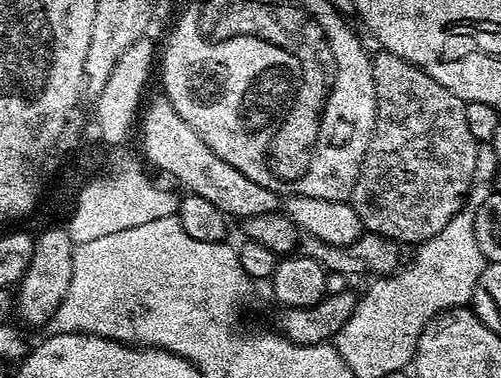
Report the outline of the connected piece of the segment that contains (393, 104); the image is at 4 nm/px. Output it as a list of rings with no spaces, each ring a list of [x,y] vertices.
[[[379,50],[377,54],[372,59],[372,81],[376,85],[374,136],[370,138],[348,201],[356,209],[367,232],[382,235],[399,245],[419,245],[436,237],[444,225],[458,217],[461,207],[468,203],[480,144],[468,130],[463,99],[444,89],[440,81],[432,81],[424,69],[387,51]]]

